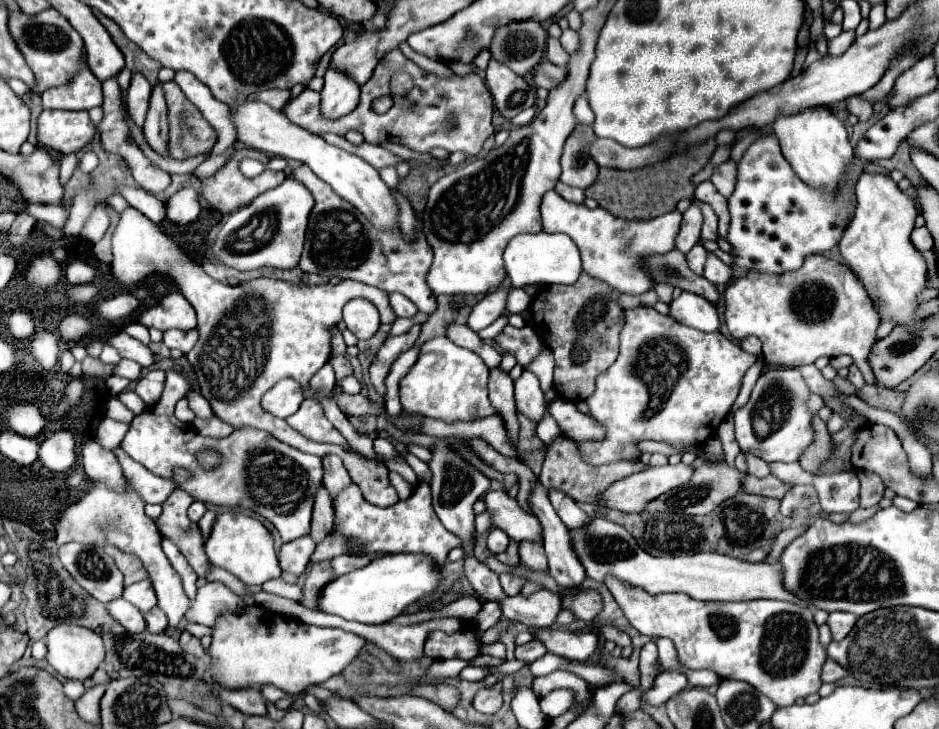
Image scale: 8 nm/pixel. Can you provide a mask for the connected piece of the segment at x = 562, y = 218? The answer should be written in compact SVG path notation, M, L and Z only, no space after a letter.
M554 190L546 192L542 200L542 230L568 234L580 250L582 268L586 274L604 280L606 284L618 288L621 293L632 295L642 294L654 288L654 281L642 268L642 262L648 256L664 254L666 250L674 248L681 222L682 214L678 210L672 210L654 220L626 222L622 218L612 216L608 210L600 206L590 210L584 204L568 202L562 196L558 196Z

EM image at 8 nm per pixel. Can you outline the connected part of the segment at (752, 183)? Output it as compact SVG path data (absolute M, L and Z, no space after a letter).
M762 136L750 144L738 164L738 184L728 198L728 208L732 216L728 242L734 246L734 264L746 270L774 274L798 270L808 254L836 246L854 216L854 200L850 200L850 194L822 194L794 178L776 136Z

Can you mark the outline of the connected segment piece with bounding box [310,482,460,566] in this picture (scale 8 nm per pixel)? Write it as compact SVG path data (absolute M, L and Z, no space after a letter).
M422 482L414 488L408 500L400 500L398 504L387 508L368 504L362 498L360 490L342 490L334 498L334 530L322 540L322 544L316 544L316 550L310 556L310 564L330 560L340 554L426 554L434 560L436 566L442 566L448 552L458 544L460 540L452 536L438 520L432 508L430 488Z

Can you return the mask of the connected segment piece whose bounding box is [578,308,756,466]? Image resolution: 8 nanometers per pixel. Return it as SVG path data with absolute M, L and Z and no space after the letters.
M654 308L626 310L626 324L620 332L620 354L616 362L598 376L596 392L586 400L592 418L606 426L606 438L602 442L579 442L582 459L594 466L614 460L638 459L640 457L631 457L638 440L666 440L670 444L706 442L726 418L740 392L742 378L754 362L754 354L744 352L722 332L702 332L688 328L670 316L658 314Z

